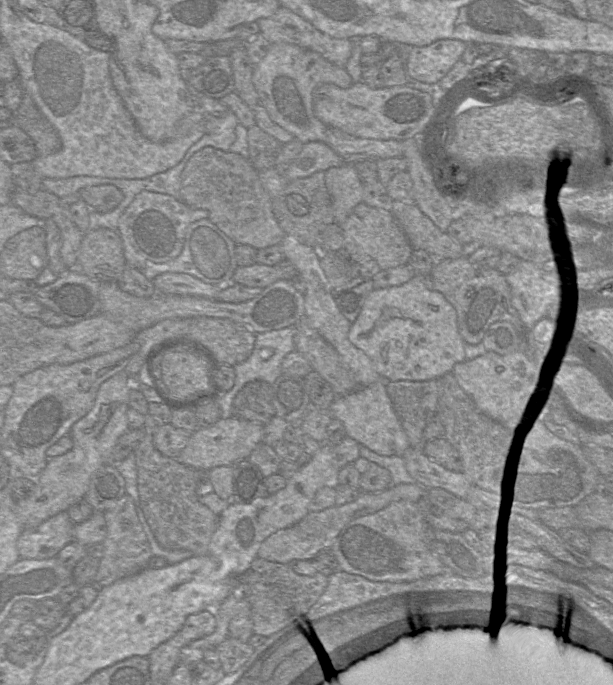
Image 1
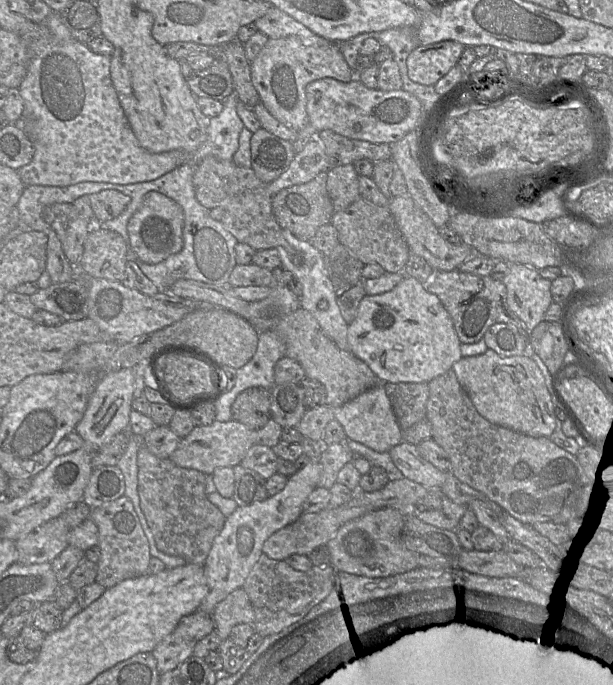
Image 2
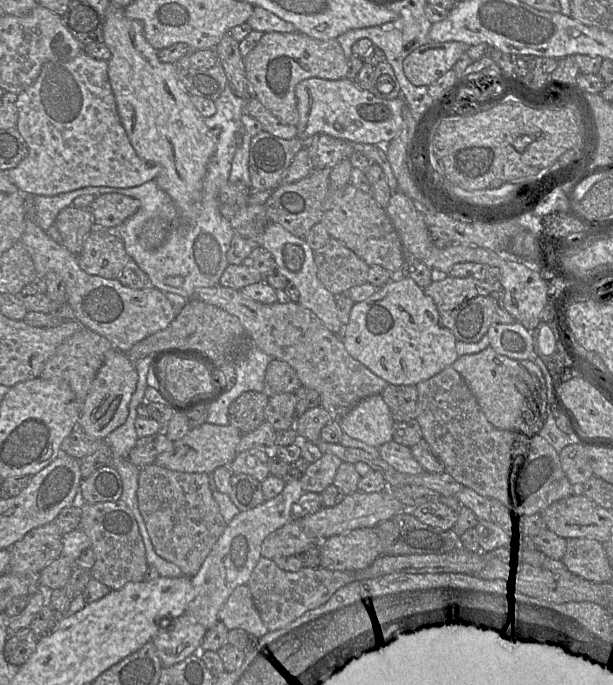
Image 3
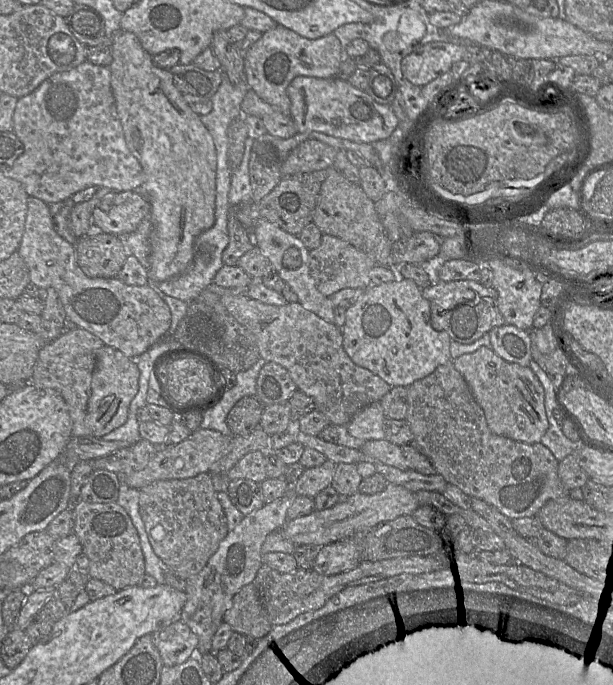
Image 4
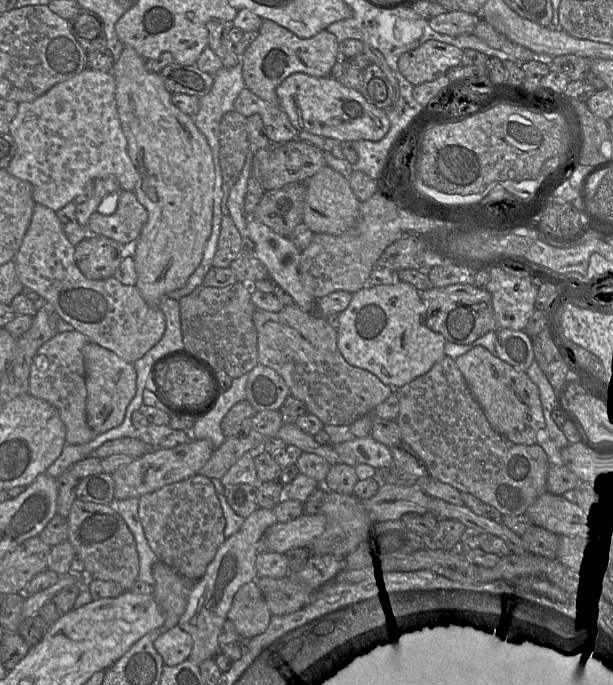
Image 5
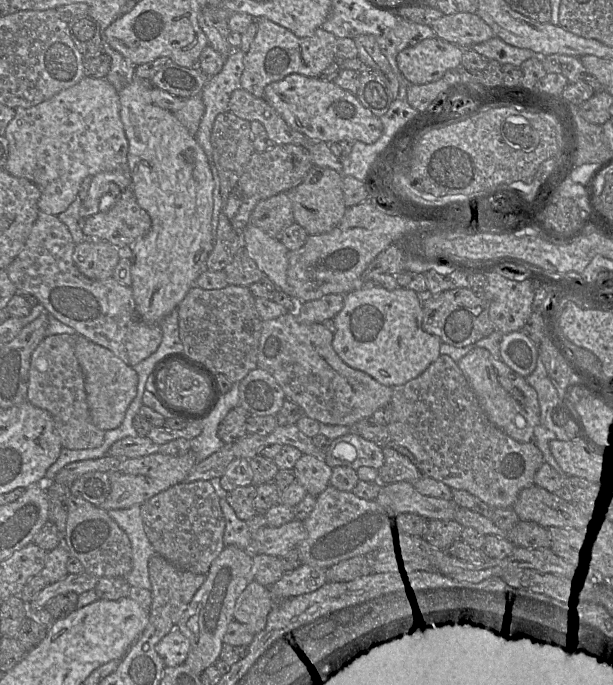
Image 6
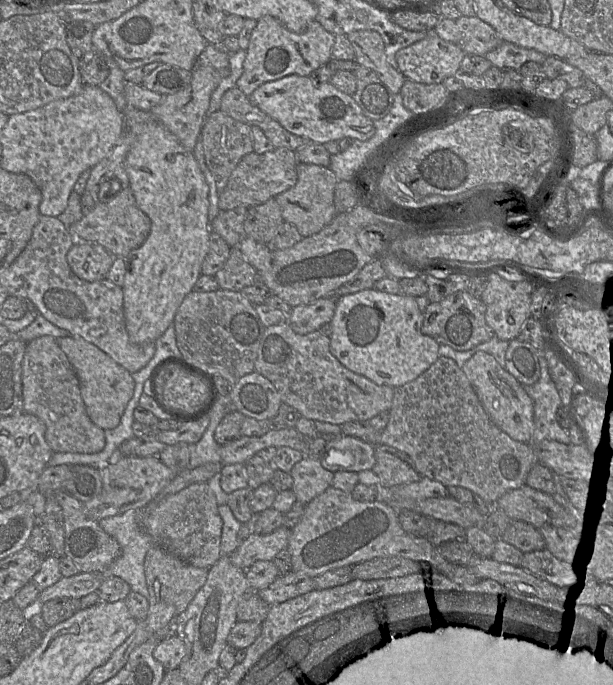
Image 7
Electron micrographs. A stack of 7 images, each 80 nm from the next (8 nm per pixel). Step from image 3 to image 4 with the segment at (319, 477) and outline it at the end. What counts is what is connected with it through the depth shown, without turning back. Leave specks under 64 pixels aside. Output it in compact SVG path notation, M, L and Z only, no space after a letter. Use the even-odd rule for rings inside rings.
M326 460L322 465L304 470L300 478L291 485L298 496L314 498L330 486L334 477L336 463Z

